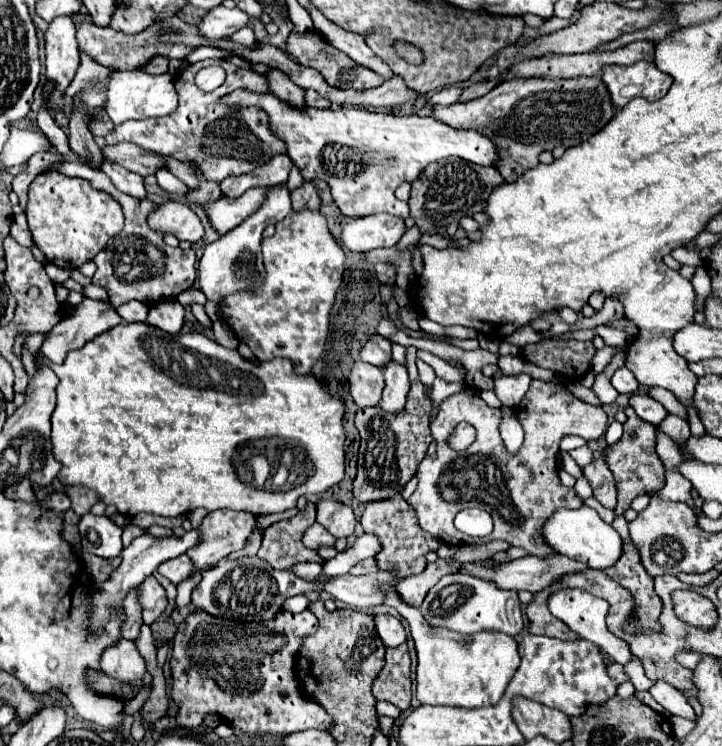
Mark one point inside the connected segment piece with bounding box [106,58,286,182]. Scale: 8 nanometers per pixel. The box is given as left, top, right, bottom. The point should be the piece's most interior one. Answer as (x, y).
(220, 140)

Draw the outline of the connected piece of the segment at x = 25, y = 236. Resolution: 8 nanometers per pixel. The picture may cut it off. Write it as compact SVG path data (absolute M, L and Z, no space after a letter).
M24 214L14 216L14 224L12 224L12 228L10 228L10 236L12 236L18 244L22 244L22 246L32 246L32 244L34 244Z

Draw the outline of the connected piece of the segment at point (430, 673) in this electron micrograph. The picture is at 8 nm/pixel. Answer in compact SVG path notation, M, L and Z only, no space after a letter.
M380 586L380 590L384 594L384 604L392 606L410 624L410 632L418 652L416 696L422 704L476 708L476 706L492 706L502 698L508 682L512 680L514 672L520 666L516 638L506 634L496 634L492 630L466 636L450 630L440 630L436 626L428 626L420 610L402 602L394 586Z

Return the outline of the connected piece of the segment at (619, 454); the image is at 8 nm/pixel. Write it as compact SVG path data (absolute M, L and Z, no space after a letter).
M630 406L626 408L626 416L628 420L624 424L622 438L616 444L606 446L602 450L604 460L608 462L608 468L614 474L616 488L618 488L616 514L624 514L636 496L658 492L664 486L664 468L656 454L656 428L644 422L642 418L636 418L636 412Z

